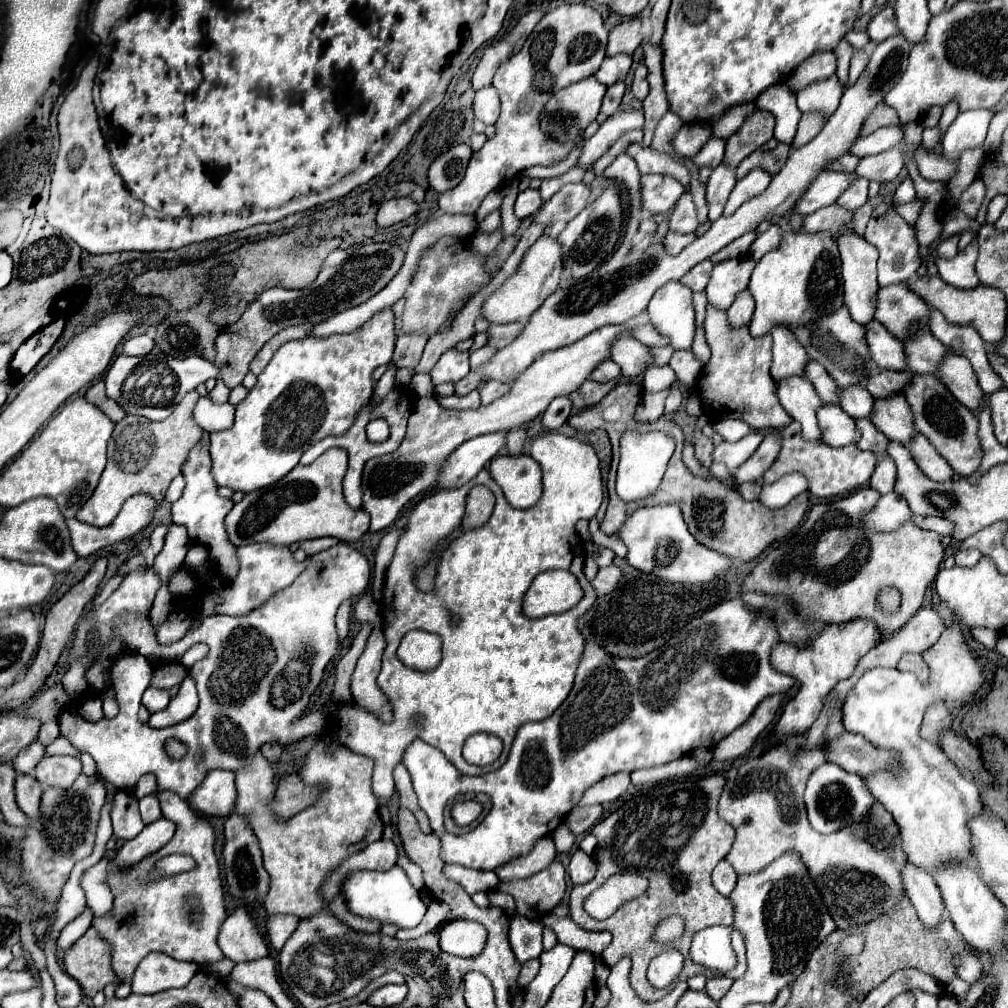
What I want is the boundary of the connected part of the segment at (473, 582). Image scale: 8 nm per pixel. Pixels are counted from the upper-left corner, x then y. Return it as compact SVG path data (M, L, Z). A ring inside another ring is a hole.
M544 433L548 437L536 437L530 445L528 455L534 457L540 463L543 476L542 499L530 507L530 509L514 509L508 505L502 489L492 481L490 473L482 469L474 479L470 479L466 485L454 491L436 491L430 497L426 495L416 509L410 513L408 523L406 523L406 533L400 537L394 559L388 567L386 573L386 585L384 585L384 595L380 601L380 613L384 619L384 637L386 637L386 649L382 657L382 671L378 675L378 687L382 693L390 699L394 707L394 721L392 723L382 723L376 715L364 711L360 705L354 701L342 703L336 709L336 717L330 719L328 723L332 725L334 721L334 731L338 739L342 741L344 747L358 751L370 759L374 759L374 779L372 779L372 789L376 799L388 801L394 793L394 779L392 779L392 769L402 761L404 749L420 737L426 743L434 743L436 749L440 749L446 759L458 767L460 773L464 775L486 775L492 769L498 767L476 767L464 761L460 757L464 741L474 735L474 733L492 733L498 735L504 743L502 751L502 761L506 761L510 753L510 745L514 741L514 735L520 725L528 721L542 721L550 717L562 701L568 697L572 683L574 683L574 673L580 661L580 655L584 651L584 637L576 629L578 617L582 617L596 601L596 591L592 589L590 581L584 577L584 559L586 551L582 555L582 539L576 537L576 523L580 519L592 519L596 511L600 509L602 503L602 477L600 477L600 465L594 449L588 443L582 443L572 437L564 437L562 433ZM474 485L486 485L494 495L496 495L496 507L492 511L492 517L486 525L476 527L472 531L464 531L460 537L450 541L450 545L444 549L440 563L438 563L438 573L434 581L434 591L420 591L414 587L414 573L428 561L432 547L444 539L452 529L460 527L462 521L462 511L464 511L464 501L466 493ZM548 569L566 569L576 575L584 597L580 599L578 605L574 605L574 613L556 613L556 615L546 615L540 619L528 619L522 613L522 597L528 591L532 579ZM412 629L422 629L422 631L432 631L442 637L442 661L436 669L418 673L418 677L410 677L412 671L406 667L398 655L396 649L402 641L402 637L412 631ZM414 715L422 717L422 725L416 727L412 723Z

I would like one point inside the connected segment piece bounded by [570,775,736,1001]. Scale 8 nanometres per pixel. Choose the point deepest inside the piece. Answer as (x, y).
(638, 836)

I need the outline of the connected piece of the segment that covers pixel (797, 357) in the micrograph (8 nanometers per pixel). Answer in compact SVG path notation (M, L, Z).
M782 325L772 331L774 347L772 347L772 377L774 381L782 381L792 375L804 377L804 369L810 361L806 349L802 349L800 341L794 339L794 333Z

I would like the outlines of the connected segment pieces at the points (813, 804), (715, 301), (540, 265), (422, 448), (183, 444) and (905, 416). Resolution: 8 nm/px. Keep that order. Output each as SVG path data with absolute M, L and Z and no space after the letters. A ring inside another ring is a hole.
M826 763L812 773L804 799L806 799L808 819L812 827L820 833L832 833L840 829L846 821L860 821L874 803L874 797L870 797L870 791L866 789L864 779L856 773L844 771L834 763ZM844 813L848 813L848 817Z
M750 257L728 259L714 267L712 279L706 287L708 301L720 309L728 309L734 303L734 297L748 287L750 275L756 267L756 261Z
M542 235L532 249L524 255L518 271L506 279L506 283L496 289L484 303L482 313L490 323L514 323L514 321L526 321L534 309L542 305L542 301L558 289L562 275L562 247L556 239L550 239Z
M604 325L602 329L596 329L594 333L586 335L584 339L566 345L562 349L554 349L550 353L544 353L538 357L518 379L514 381L510 393L500 397L498 401L480 407L476 411L466 409L466 411L450 411L442 409L434 397L420 397L414 403L414 413L410 415L408 431L402 441L402 445L388 455L374 457L366 463L364 475L362 475L362 489L364 489L364 503L362 509L370 515L370 533L382 531L390 527L400 509L414 499L418 493L428 491L430 487L436 485L436 479L440 475L440 467L446 461L446 457L464 441L484 435L484 433L494 433L494 431L506 431L520 427L540 413L544 413L550 405L552 399L570 395L576 391L596 369L598 363L610 359L610 349L612 343L618 337L628 337L632 325Z
M190 391L176 405L174 413L160 423L148 421L146 417L138 417L138 415L126 415L122 421L118 421L108 441L108 463L100 477L100 483L94 495L78 511L76 519L94 527L106 527L114 521L124 501L138 493L146 493L160 503L166 495L170 481L182 473L182 465L190 449L202 437L202 429L196 425L192 417L192 411L198 399L200 395L196 391Z
M900 395L890 399L876 399L870 421L882 429L890 441L898 441L906 447L918 433L914 429L914 415L910 413L910 405L906 405L906 399Z

